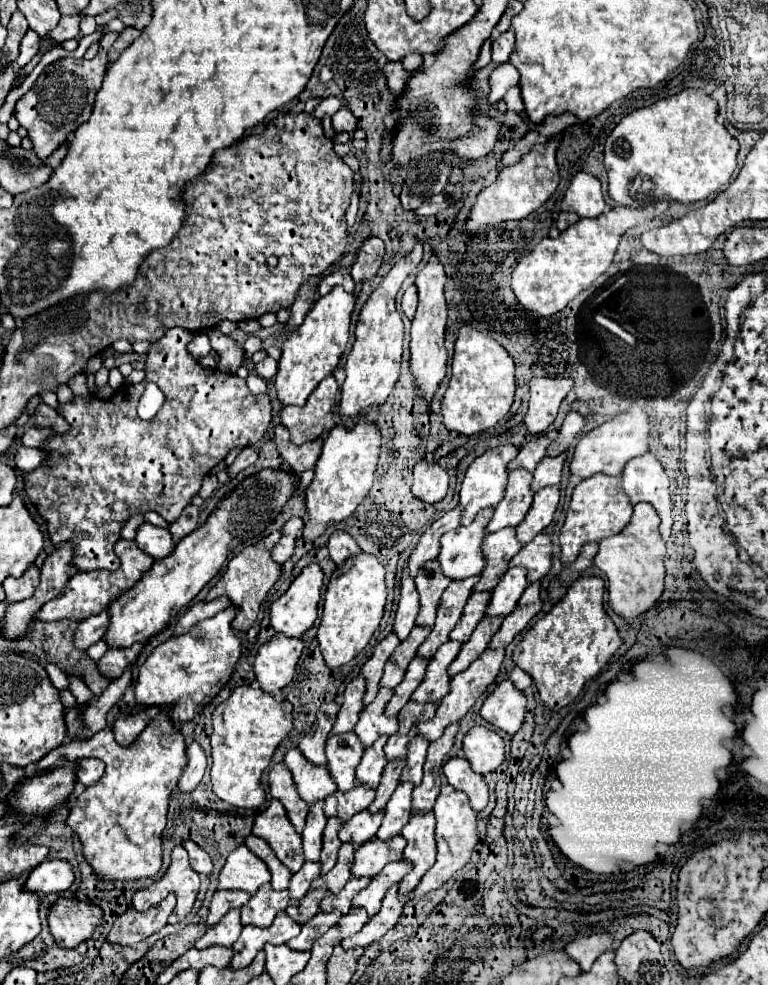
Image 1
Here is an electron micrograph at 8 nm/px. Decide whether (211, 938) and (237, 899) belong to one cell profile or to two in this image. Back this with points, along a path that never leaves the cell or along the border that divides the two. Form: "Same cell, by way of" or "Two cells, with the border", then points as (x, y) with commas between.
Two cells, with the border (208, 929), (218, 924), (229, 910), (240, 909)

